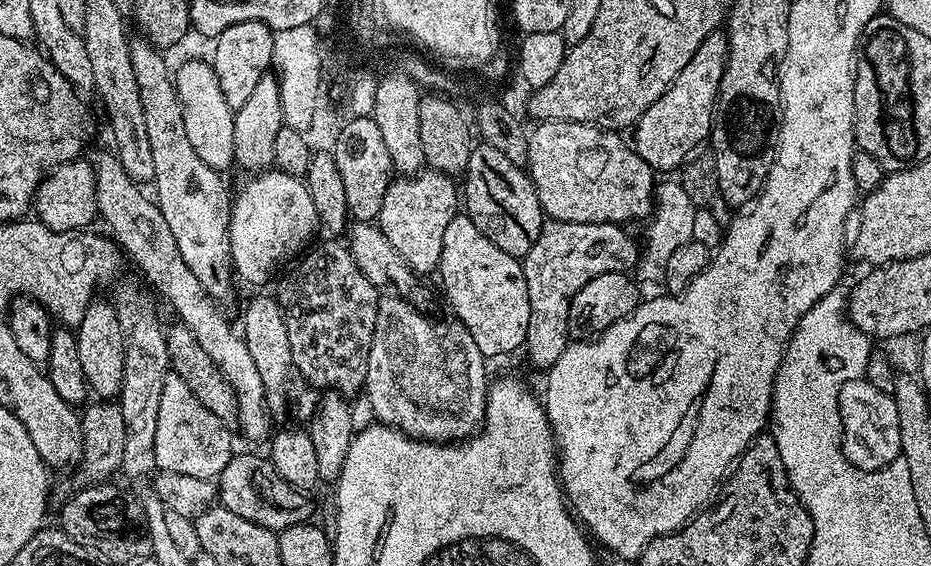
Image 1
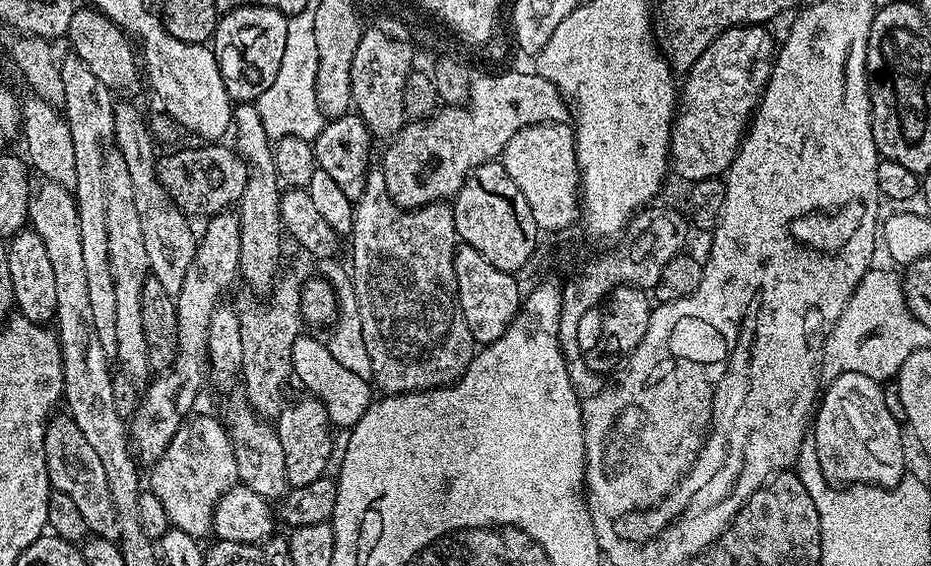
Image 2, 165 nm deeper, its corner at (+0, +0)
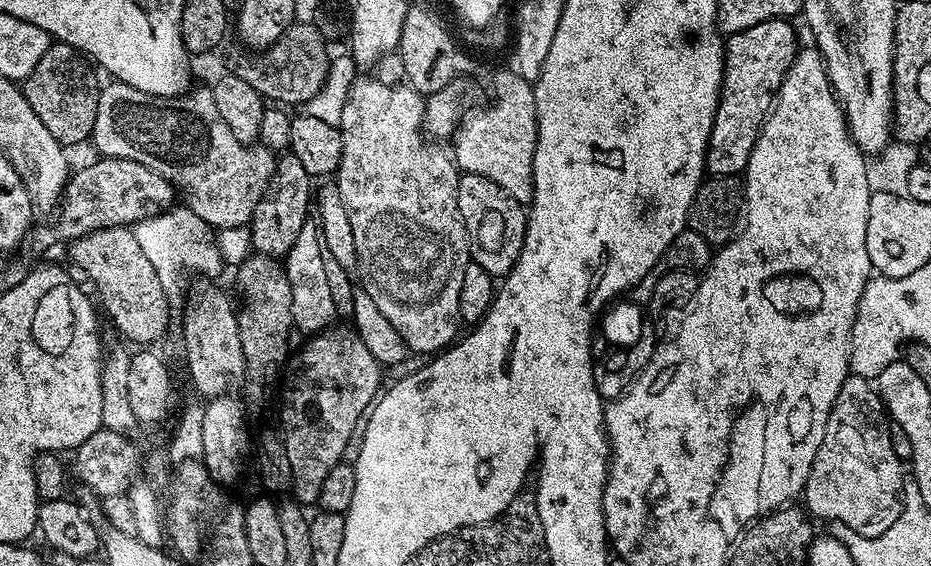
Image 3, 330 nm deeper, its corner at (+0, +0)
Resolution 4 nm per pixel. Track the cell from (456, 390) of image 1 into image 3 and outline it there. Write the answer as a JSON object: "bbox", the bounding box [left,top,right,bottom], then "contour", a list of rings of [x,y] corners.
{"bbox":[334,74,470,354],"contour":[[[368,74],[356,78],[342,109],[342,162],[336,167],[334,183],[354,230],[359,287],[374,298],[409,353],[439,354],[462,332],[458,294],[462,294],[462,274],[466,274],[470,253],[466,226],[458,210],[461,173],[447,147],[439,148],[439,143],[422,135],[425,103],[425,97],[407,83],[388,86]]]}

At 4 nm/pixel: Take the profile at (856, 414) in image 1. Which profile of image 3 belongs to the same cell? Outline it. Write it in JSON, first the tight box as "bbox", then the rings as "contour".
{"bbox":[802,374,906,538],"contour":[[[860,374],[848,375],[832,404],[822,446],[804,483],[802,504],[813,517],[821,516],[866,538],[878,538],[898,522],[906,476],[900,473],[902,461],[891,450],[889,423],[873,381]]]}

